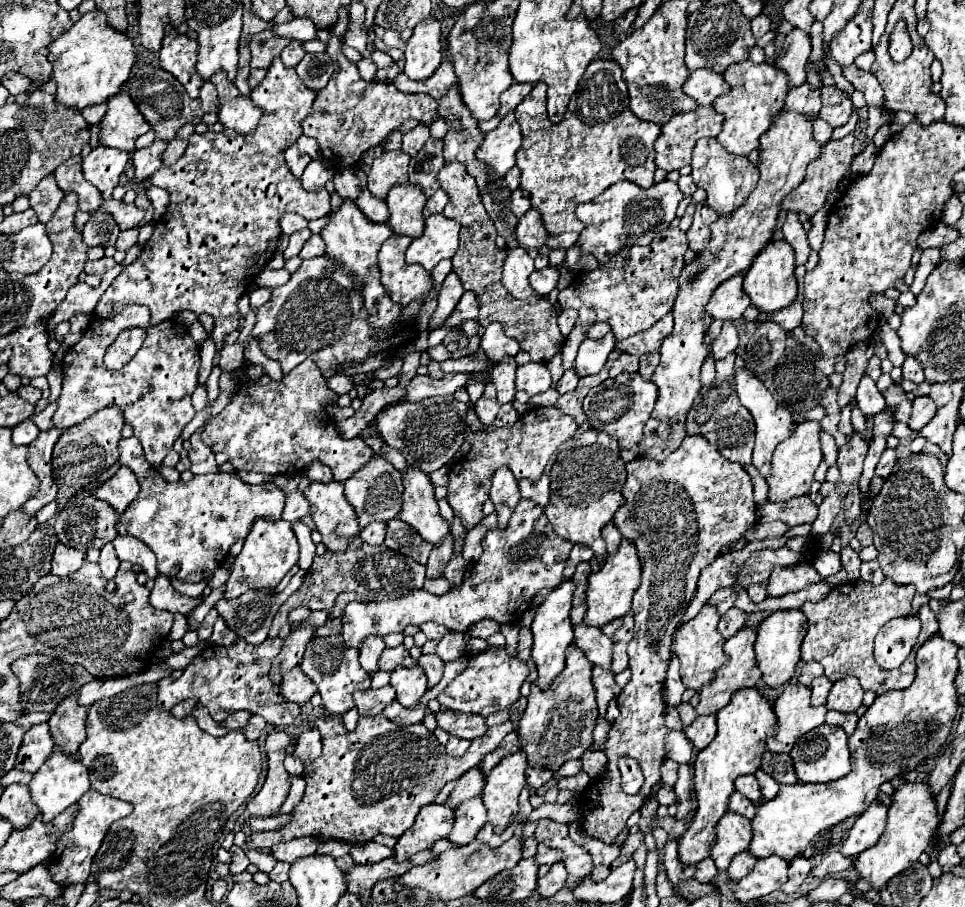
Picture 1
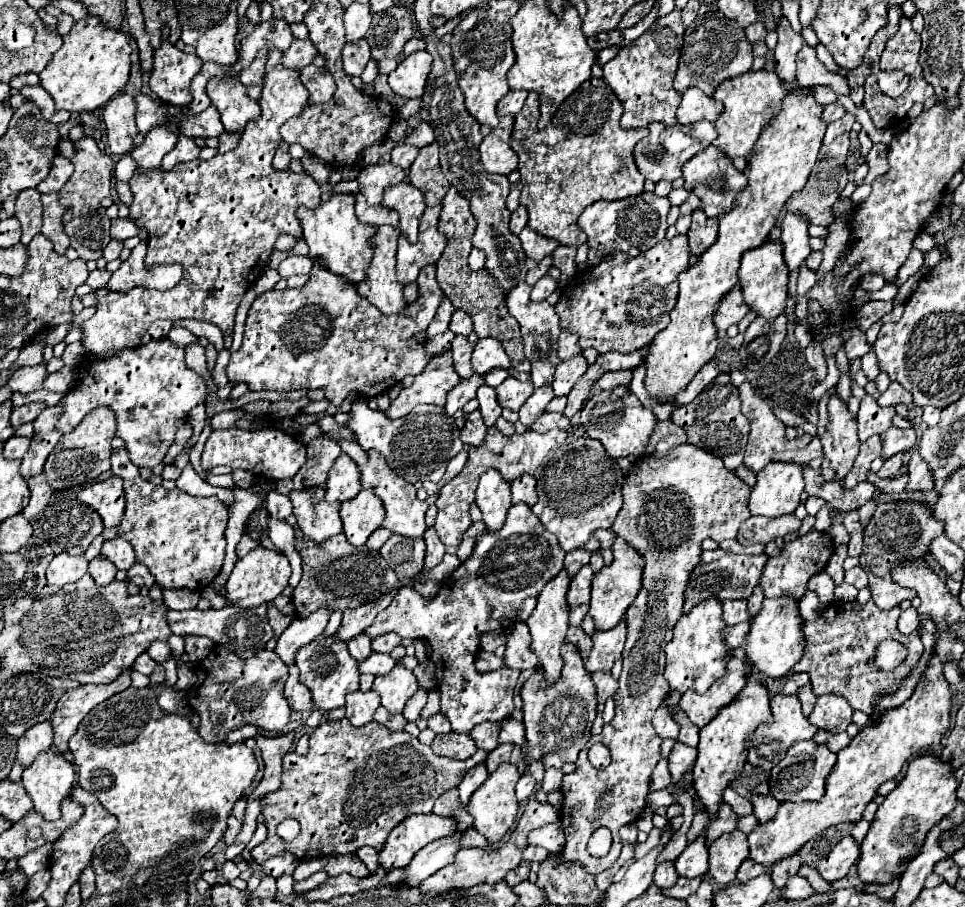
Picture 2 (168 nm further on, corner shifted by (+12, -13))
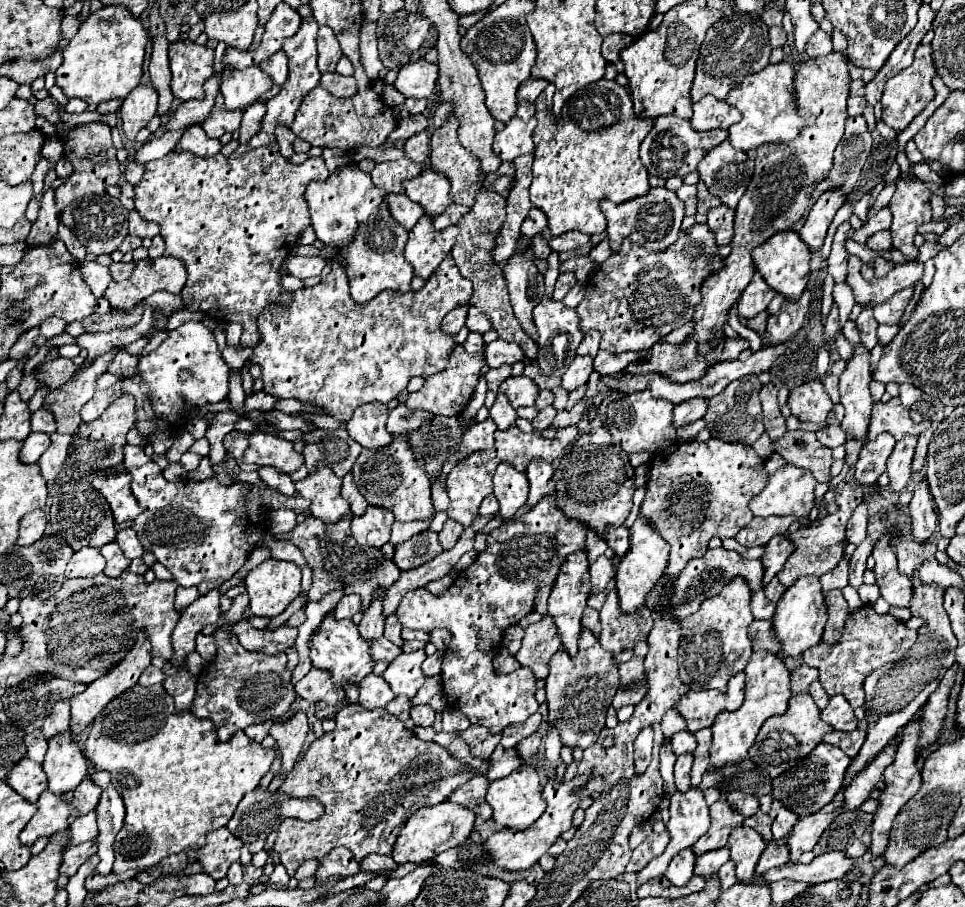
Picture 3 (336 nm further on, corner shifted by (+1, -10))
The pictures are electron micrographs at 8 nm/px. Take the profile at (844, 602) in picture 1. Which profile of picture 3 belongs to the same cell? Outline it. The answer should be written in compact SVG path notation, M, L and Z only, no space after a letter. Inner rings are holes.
M865 605L847 617L839 643L833 643L833 645L819 643L817 647L811 647L805 651L803 661L805 665L819 669L821 673L819 681L823 683L829 697L841 693L855 709L865 705L865 691L863 691L865 677L885 663L905 659L909 655L909 649L915 645L915 641L917 641L917 631L907 629L903 621L895 619L889 613L877 615L869 605Z

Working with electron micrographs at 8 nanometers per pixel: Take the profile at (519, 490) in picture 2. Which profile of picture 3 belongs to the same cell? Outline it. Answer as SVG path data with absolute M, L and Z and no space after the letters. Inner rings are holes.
M535 459L529 463L525 473L529 479L529 499L527 499L529 507L533 507L535 503L539 503L539 499L543 499L545 495L551 495L555 491L555 485L551 481L551 477L553 477L551 463Z

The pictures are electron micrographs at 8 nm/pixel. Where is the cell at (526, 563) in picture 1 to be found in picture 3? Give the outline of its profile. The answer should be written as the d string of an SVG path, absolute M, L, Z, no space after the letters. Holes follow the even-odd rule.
M554 492L519 519L501 523L499 529L487 535L487 549L455 577L443 595L437 597L425 587L419 587L403 595L395 613L399 623L407 629L429 633L445 627L451 631L453 637L445 651L441 671L443 693L447 695L449 707L461 709L471 723L483 725L491 733L499 733L511 723L521 723L537 711L535 675L497 675L491 665L501 647L503 629L531 613L537 591L553 585L567 555L585 547L585 527L567 519L555 502Z

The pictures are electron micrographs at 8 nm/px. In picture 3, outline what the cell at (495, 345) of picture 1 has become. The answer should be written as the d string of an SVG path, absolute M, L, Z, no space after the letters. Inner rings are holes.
M497 339L485 347L485 361L489 367L501 367L501 365L513 365L517 361L523 361L525 355L521 347L515 341L503 341Z

